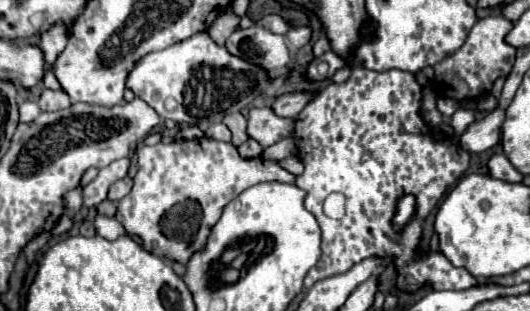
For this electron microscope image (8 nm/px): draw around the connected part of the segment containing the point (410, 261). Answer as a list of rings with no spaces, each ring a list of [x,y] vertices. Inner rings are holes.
[[[353,68],[347,82],[343,84],[331,82],[295,118],[293,138],[297,146],[297,156],[305,166],[305,172],[297,176],[297,186],[307,192],[305,208],[317,218],[323,232],[321,244],[323,254],[305,278],[307,288],[311,288],[315,282],[327,276],[347,272],[353,264],[361,262],[367,256],[385,256],[385,254],[395,256],[395,264],[399,268],[399,288],[409,292],[417,290],[421,284],[427,282],[431,282],[435,290],[467,290],[477,284],[477,280],[465,268],[455,268],[441,252],[427,254],[421,260],[415,258],[423,218],[443,198],[449,184],[455,184],[467,170],[467,152],[459,146],[459,140],[457,138],[445,138],[439,142],[433,140],[429,136],[427,124],[419,116],[419,106],[421,106],[421,86],[417,84],[411,72],[401,70],[373,72],[365,68]],[[331,192],[341,192],[347,198],[347,214],[341,220],[331,220],[321,212],[321,204],[325,196]],[[405,192],[417,196],[417,220],[413,220],[413,224],[409,224],[409,228],[405,228],[405,232],[399,234],[393,232],[391,218],[395,212],[397,198],[403,196]]]

